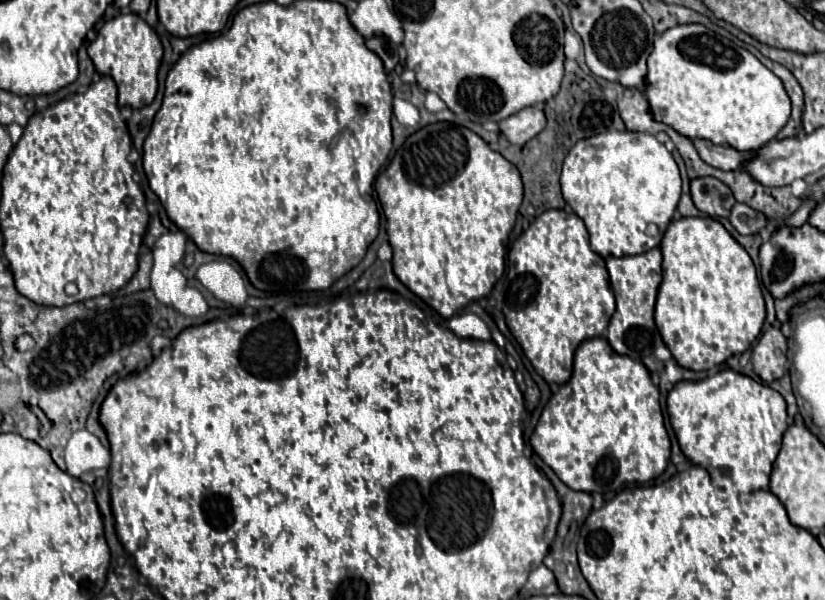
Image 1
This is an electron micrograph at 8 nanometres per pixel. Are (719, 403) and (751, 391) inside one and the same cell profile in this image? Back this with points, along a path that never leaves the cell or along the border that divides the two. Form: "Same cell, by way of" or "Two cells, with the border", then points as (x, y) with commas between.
Same cell, by way of (735, 393)

